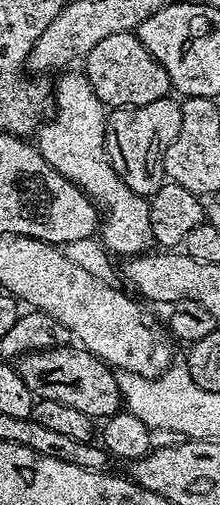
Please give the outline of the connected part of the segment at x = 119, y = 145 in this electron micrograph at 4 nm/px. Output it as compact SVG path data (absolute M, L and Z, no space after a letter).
M175 97L159 98L150 104L141 106L122 106L113 109L107 115L106 148L112 166L122 176L122 180L134 192L151 196L165 182L164 153L170 144L174 144L174 136L178 136L178 128L182 128L182 108Z

